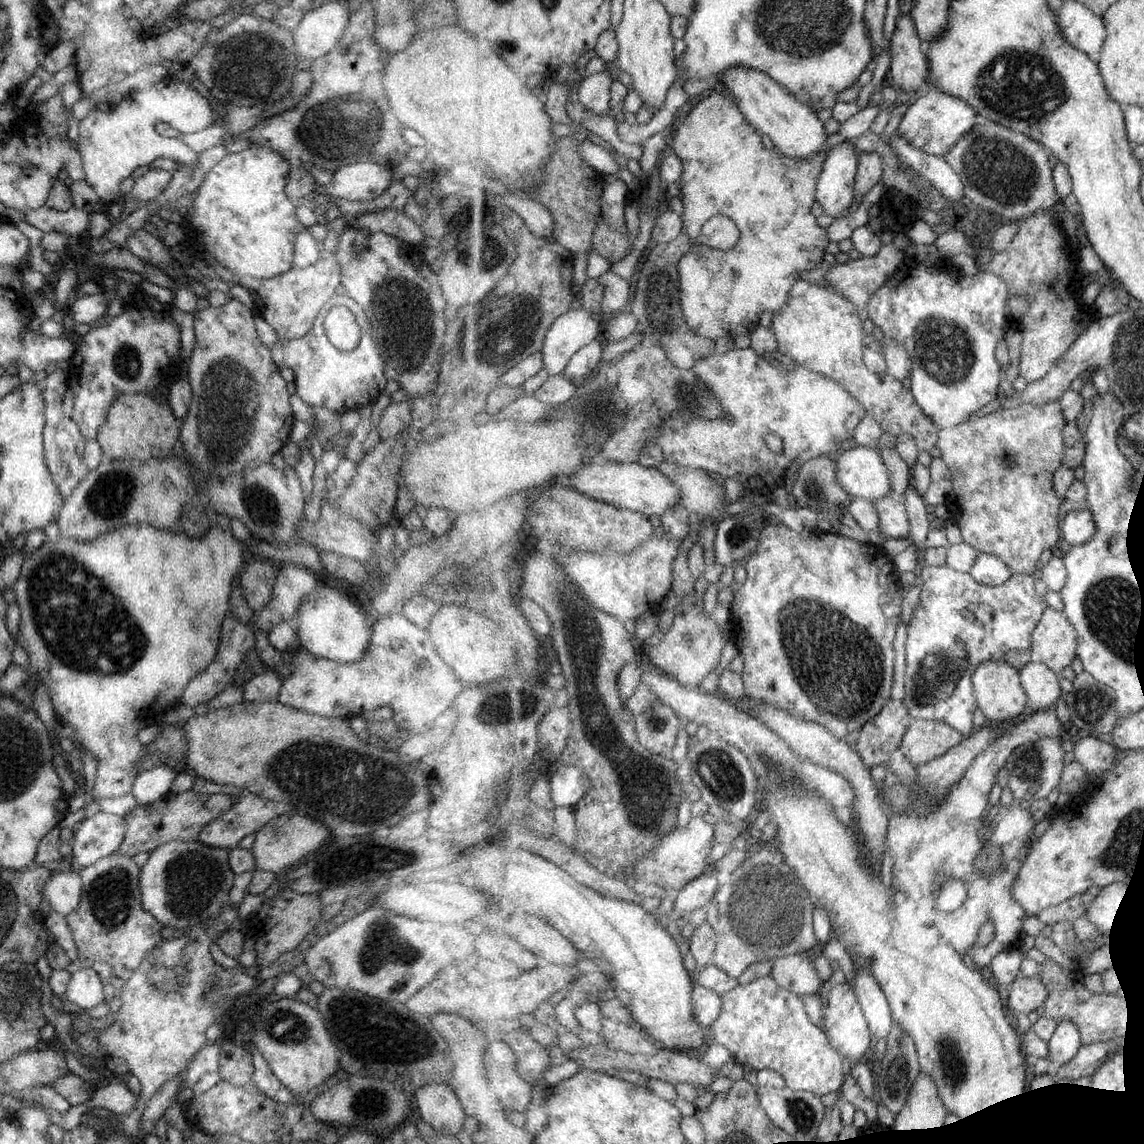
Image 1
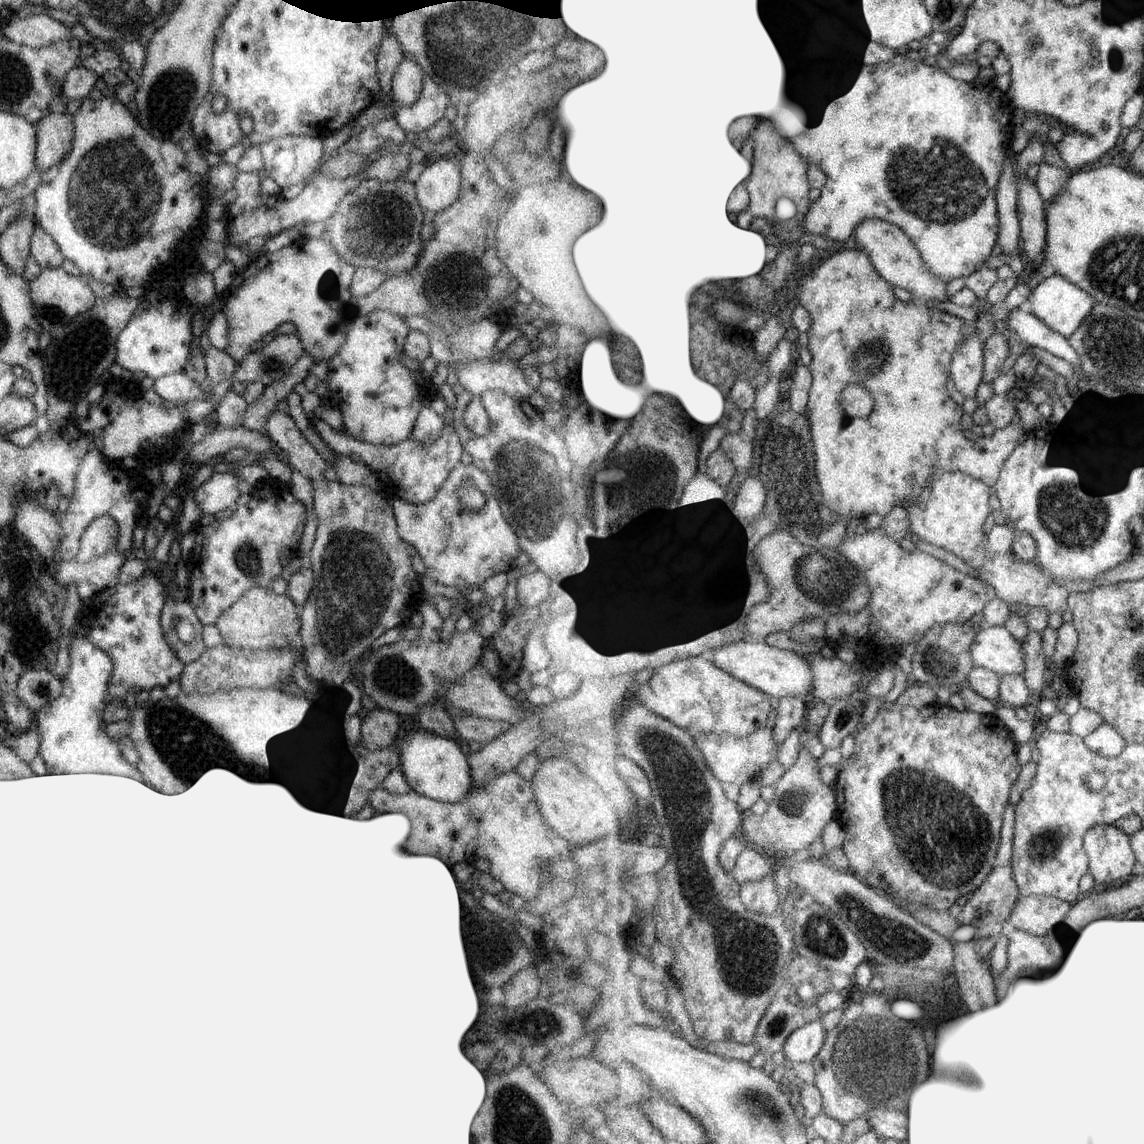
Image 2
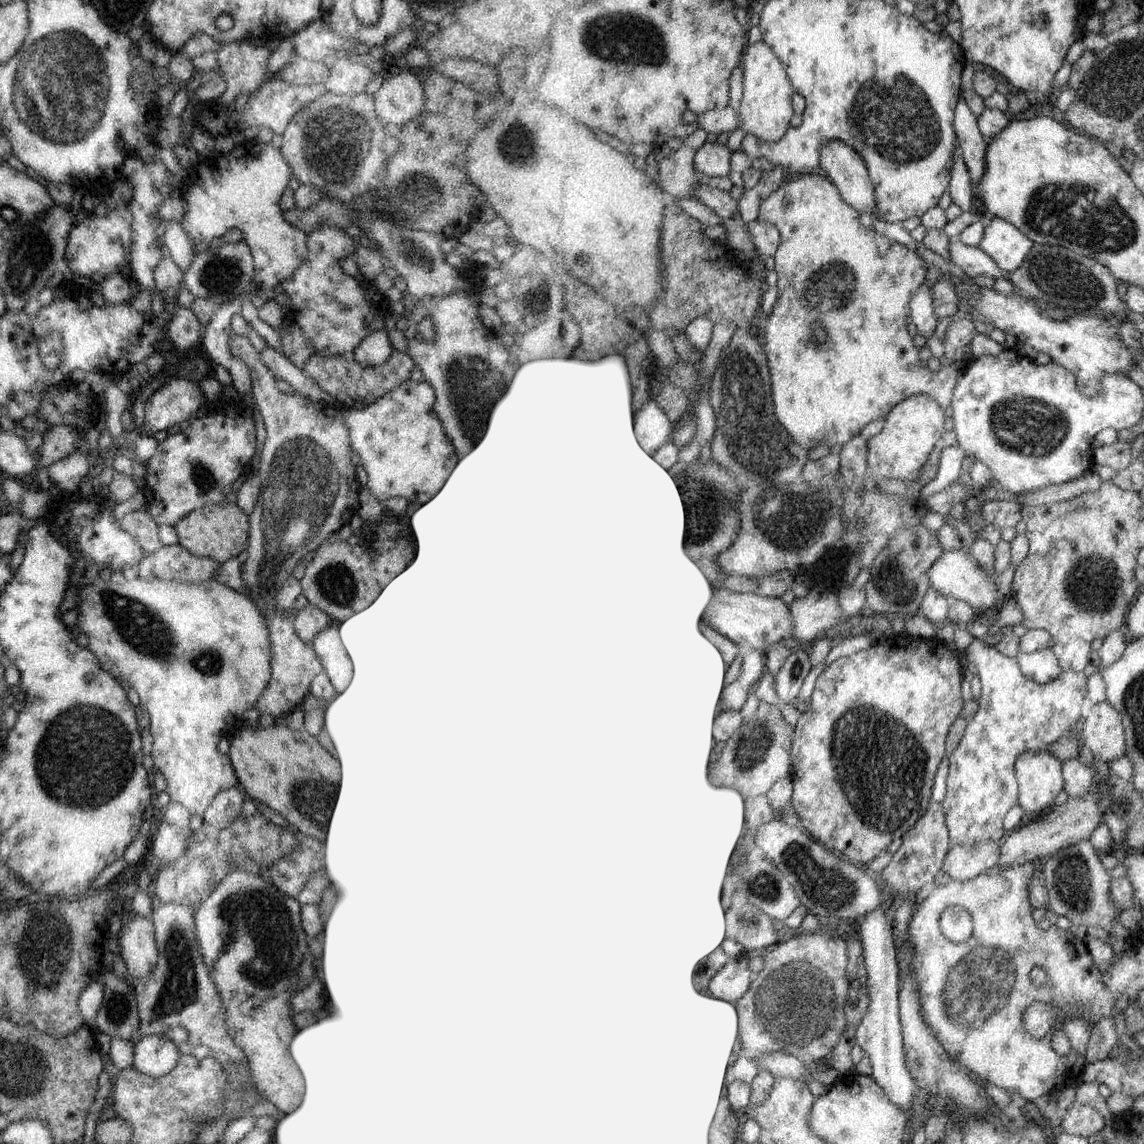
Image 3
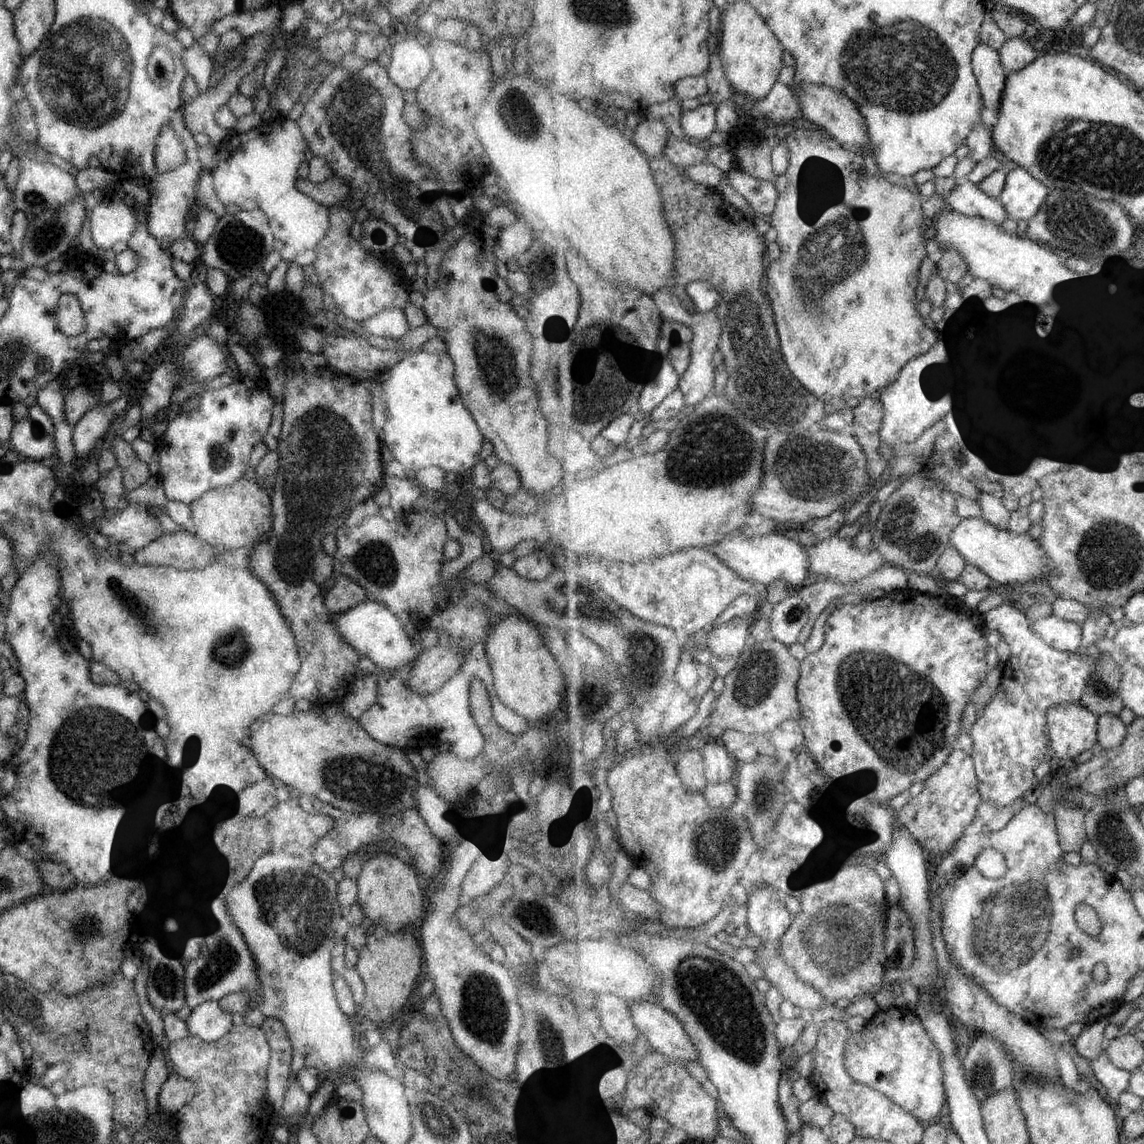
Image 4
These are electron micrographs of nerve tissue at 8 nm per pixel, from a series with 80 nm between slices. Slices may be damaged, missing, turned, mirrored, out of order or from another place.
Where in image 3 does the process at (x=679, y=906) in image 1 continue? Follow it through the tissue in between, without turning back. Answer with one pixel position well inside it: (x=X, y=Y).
(x=732, y=983)

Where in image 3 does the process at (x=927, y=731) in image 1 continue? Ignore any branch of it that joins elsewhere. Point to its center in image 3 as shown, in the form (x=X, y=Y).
(x=965, y=863)

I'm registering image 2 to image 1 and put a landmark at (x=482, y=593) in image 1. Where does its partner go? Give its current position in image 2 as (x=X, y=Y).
(x=593, y=755)

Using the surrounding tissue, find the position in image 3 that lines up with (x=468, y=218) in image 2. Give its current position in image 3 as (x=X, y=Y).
(x=429, y=135)

